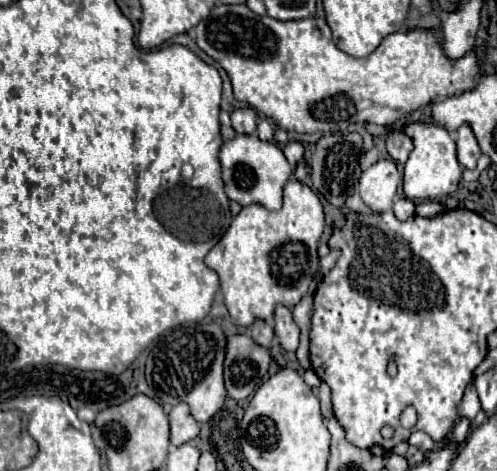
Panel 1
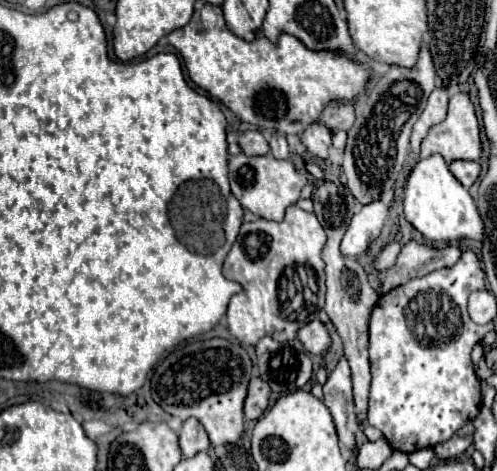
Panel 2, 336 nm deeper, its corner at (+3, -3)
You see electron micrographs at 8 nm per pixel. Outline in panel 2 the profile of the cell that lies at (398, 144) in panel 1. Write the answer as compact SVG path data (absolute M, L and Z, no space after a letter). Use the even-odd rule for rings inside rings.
M457 92L455 96L449 98L447 118L439 126L433 126L429 130L429 134L427 134L427 138L423 140L421 158L433 156L433 154L441 154L447 164L451 164L453 160L479 160L479 156L481 156L479 122L477 122L475 108L473 108L473 104L471 104L471 100L469 100L467 94Z

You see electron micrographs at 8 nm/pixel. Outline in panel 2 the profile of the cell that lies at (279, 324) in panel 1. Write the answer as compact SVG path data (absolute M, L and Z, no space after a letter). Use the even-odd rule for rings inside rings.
M313 320L307 326L303 326L297 334L297 338L303 342L305 350L311 354L323 354L331 346L329 330L321 320Z

